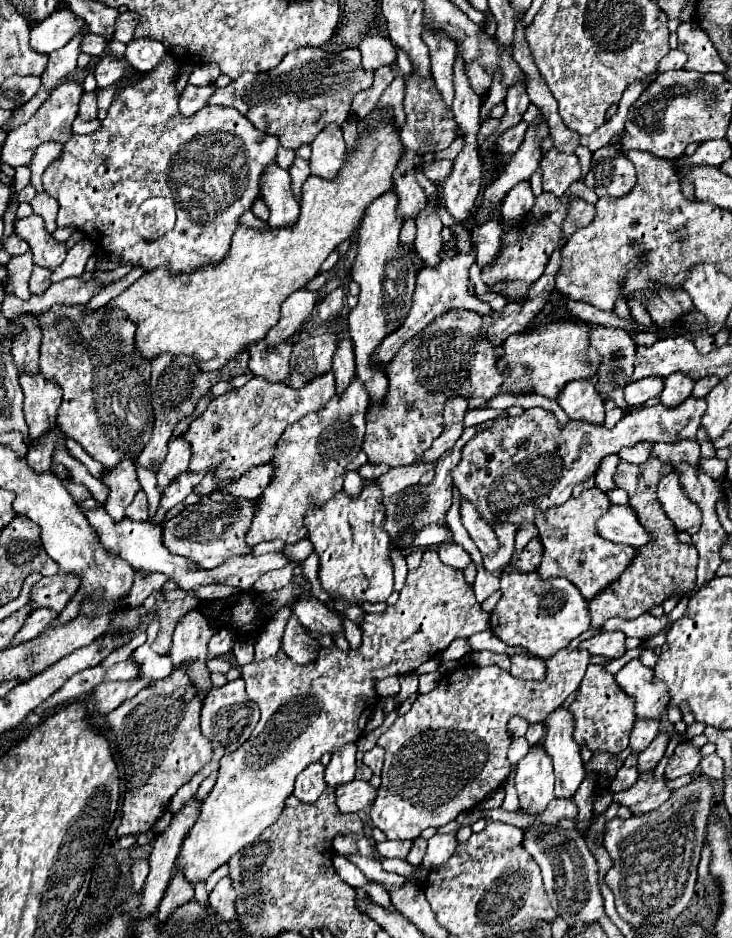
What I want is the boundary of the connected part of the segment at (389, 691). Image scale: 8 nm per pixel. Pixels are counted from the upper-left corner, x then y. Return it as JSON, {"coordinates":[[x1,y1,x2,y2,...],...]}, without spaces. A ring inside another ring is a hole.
{"coordinates":[[386,677,386,679,376,681,374,689,376,689,378,697,392,697,400,691,400,681,398,681,398,677]]}

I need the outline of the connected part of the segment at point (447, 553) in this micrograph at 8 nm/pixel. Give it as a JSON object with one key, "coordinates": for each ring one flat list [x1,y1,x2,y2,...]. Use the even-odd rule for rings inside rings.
{"coordinates":[[446,543,438,549,438,553,440,553,440,559,454,569,466,569,472,563,470,555,458,543]]}

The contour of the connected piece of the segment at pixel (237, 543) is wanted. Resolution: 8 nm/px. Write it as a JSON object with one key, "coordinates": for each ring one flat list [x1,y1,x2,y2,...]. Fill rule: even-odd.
{"coordinates":[[212,493,208,497,202,497,198,503,184,507,174,519,164,523,164,545,172,555,182,555,192,561,196,561,204,569,212,569,222,565,232,555,264,555,272,551,280,551,280,543,260,543,254,547,248,547,244,541,248,527,252,523,256,501,238,499,230,493]]}

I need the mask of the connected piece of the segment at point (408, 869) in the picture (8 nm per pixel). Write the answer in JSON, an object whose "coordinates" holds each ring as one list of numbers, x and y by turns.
{"coordinates":[[382,859,382,865,386,871,394,871,404,877,410,877,414,873,414,867,408,865,404,859]]}

